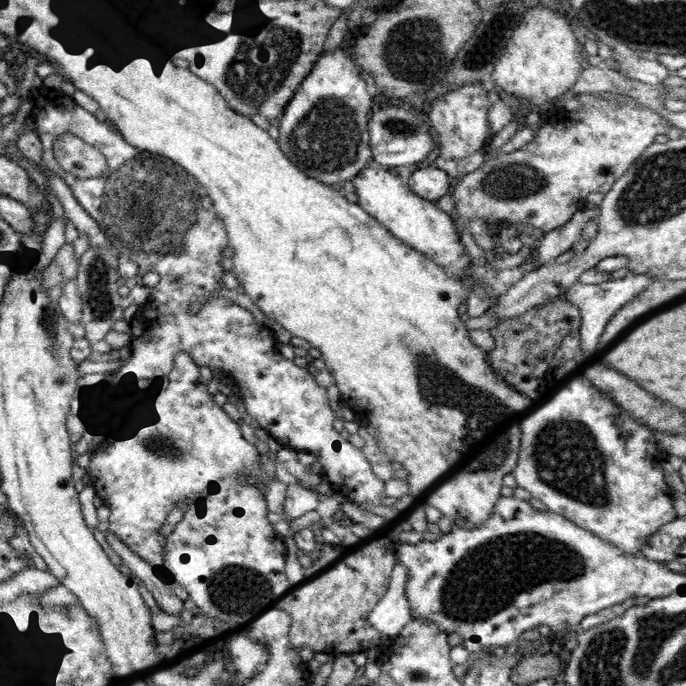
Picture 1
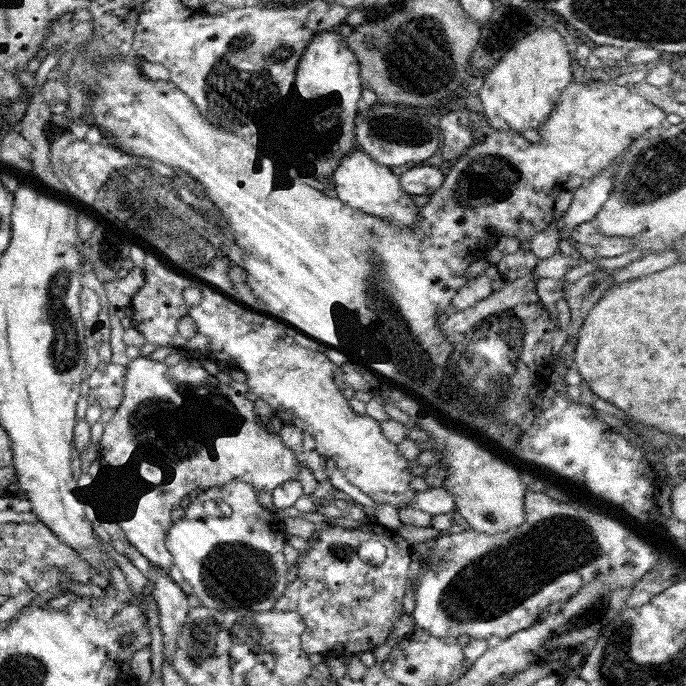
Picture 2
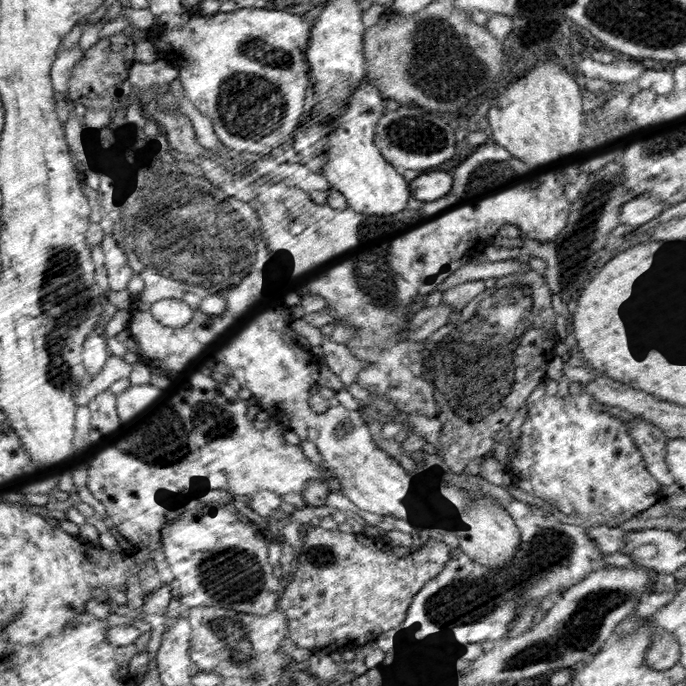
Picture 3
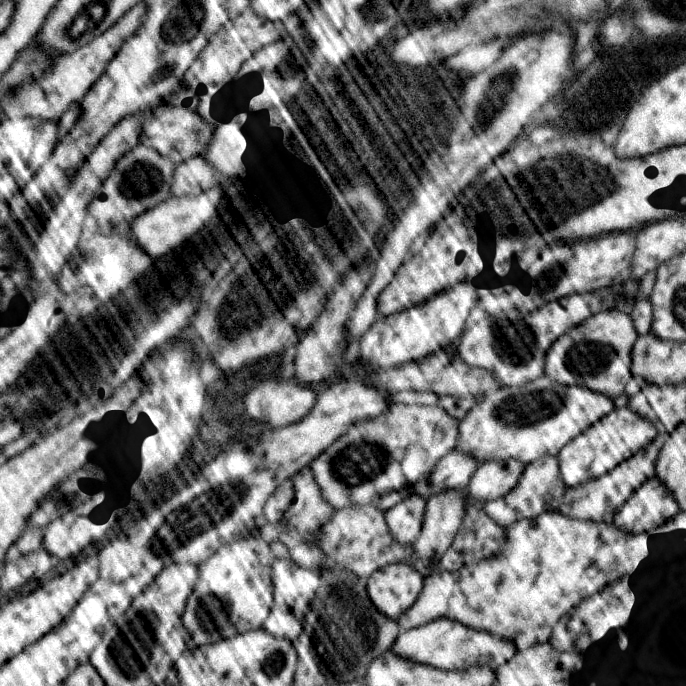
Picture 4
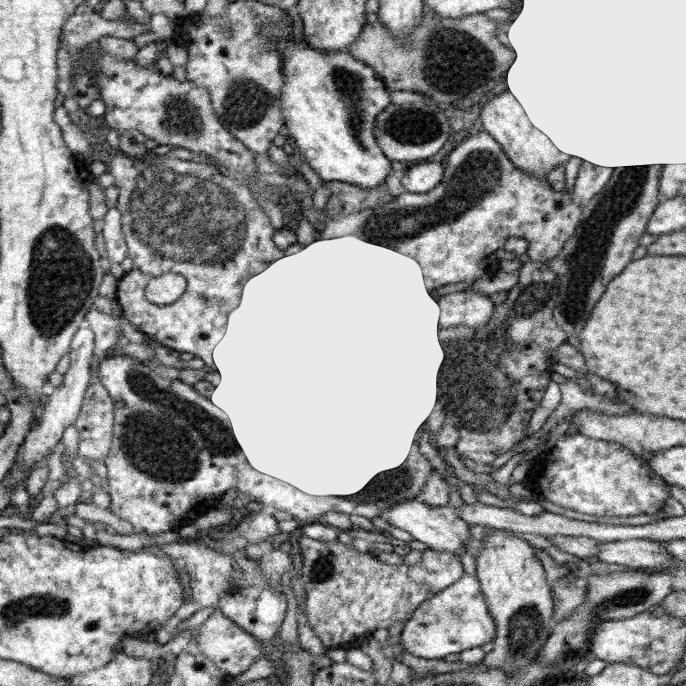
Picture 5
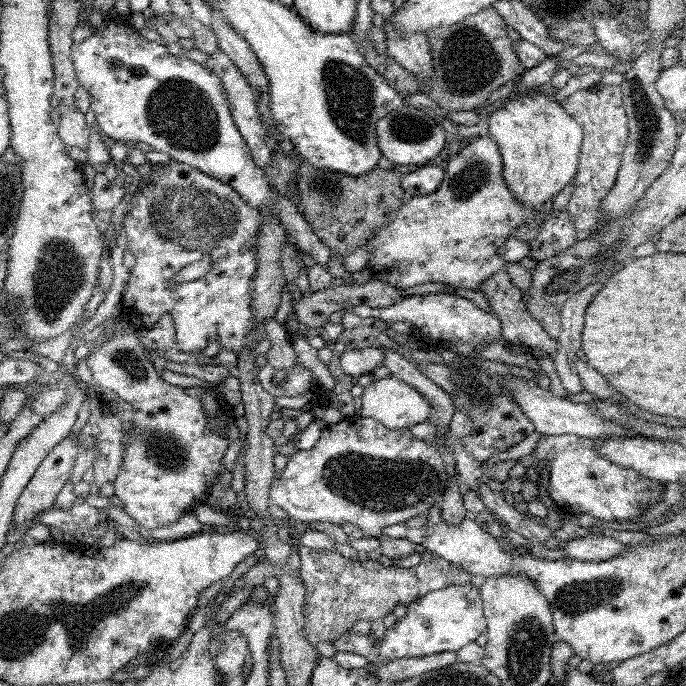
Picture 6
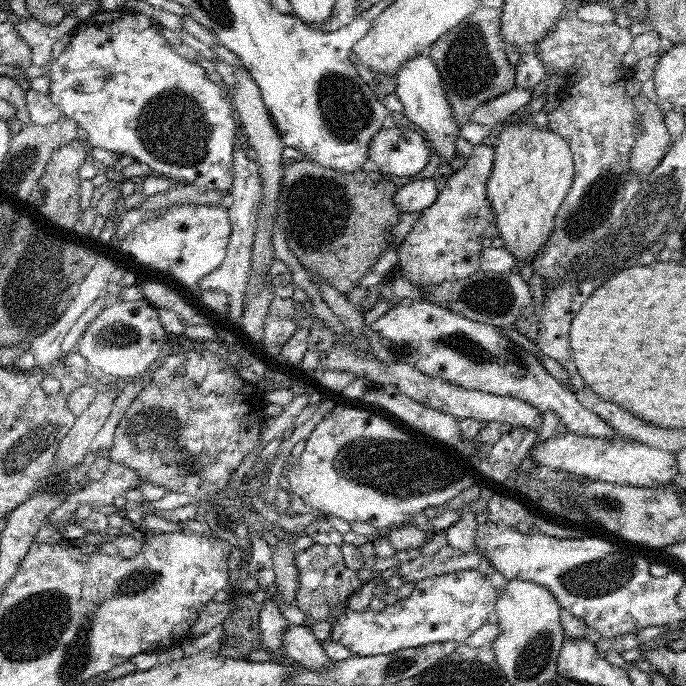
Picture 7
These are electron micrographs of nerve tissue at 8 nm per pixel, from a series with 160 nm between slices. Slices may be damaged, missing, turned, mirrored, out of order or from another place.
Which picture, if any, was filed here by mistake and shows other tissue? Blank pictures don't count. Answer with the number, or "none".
4

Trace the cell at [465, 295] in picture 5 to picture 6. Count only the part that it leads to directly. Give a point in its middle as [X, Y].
[441, 317]

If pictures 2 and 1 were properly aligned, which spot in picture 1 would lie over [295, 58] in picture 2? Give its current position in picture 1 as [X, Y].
[303, 54]

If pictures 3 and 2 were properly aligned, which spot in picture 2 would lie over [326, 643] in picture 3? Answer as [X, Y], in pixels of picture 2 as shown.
[334, 643]

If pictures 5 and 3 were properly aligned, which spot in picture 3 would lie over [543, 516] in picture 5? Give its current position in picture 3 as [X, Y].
[538, 506]

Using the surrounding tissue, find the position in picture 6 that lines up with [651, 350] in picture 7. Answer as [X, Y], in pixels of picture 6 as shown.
[657, 338]

